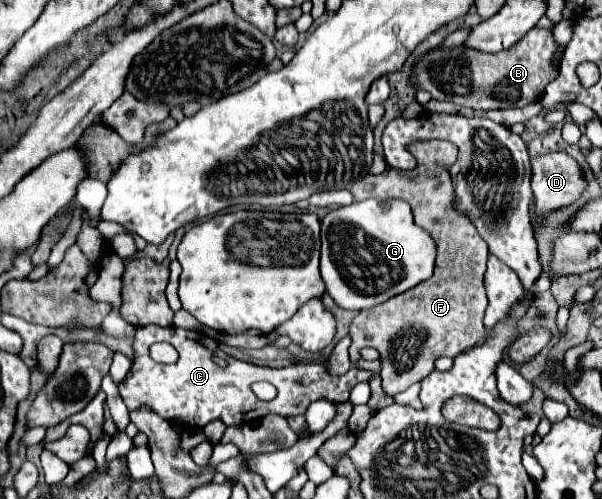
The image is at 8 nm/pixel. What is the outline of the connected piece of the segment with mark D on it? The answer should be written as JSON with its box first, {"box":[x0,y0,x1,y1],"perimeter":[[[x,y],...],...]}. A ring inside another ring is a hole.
{"box":[531,154,585,212],"perimeter":[[[547,154],[533,158],[531,188],[537,212],[573,204],[585,188],[579,164],[569,154]]]}

